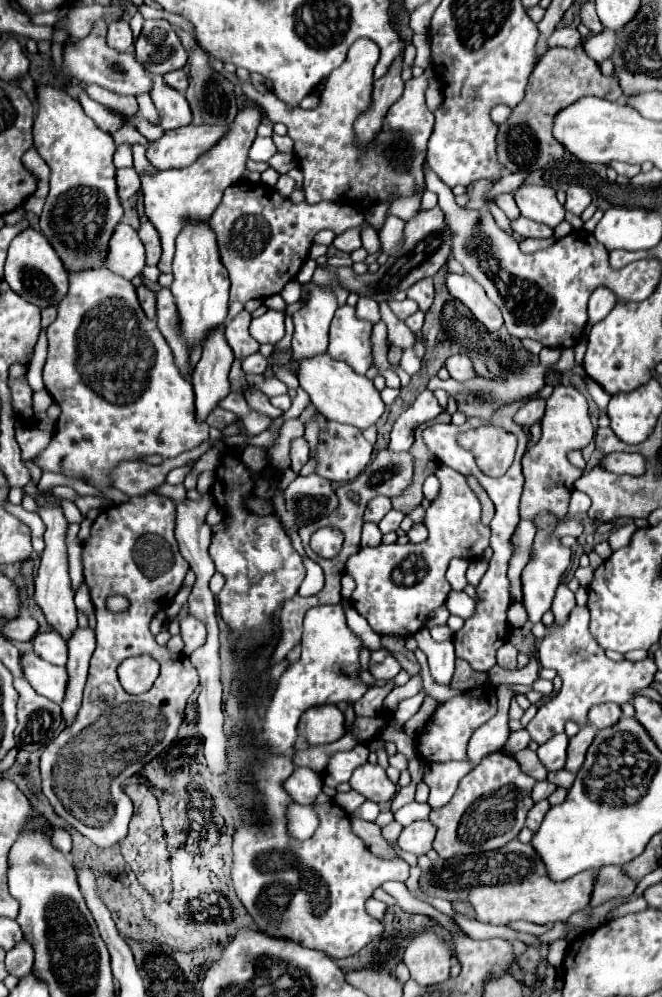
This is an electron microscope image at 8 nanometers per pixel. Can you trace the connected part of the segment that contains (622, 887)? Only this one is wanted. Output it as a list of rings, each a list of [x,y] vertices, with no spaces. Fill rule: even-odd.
[[[616,865],[602,867],[596,871],[590,907],[598,907],[612,897],[628,897],[634,893],[634,889],[636,889],[636,883],[632,879],[626,879],[626,875],[622,875],[620,867],[616,867]]]

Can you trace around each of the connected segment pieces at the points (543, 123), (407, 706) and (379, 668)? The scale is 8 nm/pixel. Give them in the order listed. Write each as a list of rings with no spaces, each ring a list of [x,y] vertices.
[[[582,45],[568,49],[568,47],[552,47],[546,51],[546,55],[536,63],[526,95],[522,103],[518,103],[512,109],[512,115],[508,117],[506,123],[498,125],[498,161],[502,167],[506,167],[510,173],[518,171],[534,171],[544,167],[550,161],[556,161],[564,155],[564,147],[552,139],[552,119],[554,115],[562,109],[574,103],[580,97],[594,95],[594,97],[604,97],[610,101],[618,101],[622,97],[622,89],[618,85],[616,75],[606,77],[602,75],[598,63],[588,57]]]
[[[422,689],[418,695],[414,695],[414,697],[410,697],[410,699],[404,699],[404,701],[398,705],[398,709],[394,711],[394,719],[396,719],[398,723],[408,721],[408,719],[420,709],[420,705],[422,705],[422,701],[424,701],[426,695],[428,695],[428,693]]]
[[[380,649],[380,651],[374,651],[370,655],[370,673],[376,677],[376,679],[382,679],[382,681],[390,681],[394,679],[398,673],[400,673],[400,663],[396,661],[396,657],[386,651],[386,649]]]

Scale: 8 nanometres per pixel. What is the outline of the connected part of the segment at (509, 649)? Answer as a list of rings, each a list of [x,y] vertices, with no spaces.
[[[504,643],[502,649],[498,649],[498,665],[504,669],[516,669],[516,647],[512,647],[510,643]]]

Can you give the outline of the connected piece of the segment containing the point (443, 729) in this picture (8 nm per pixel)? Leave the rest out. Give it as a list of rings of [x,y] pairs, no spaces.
[[[474,689],[474,691],[468,691],[464,695],[456,695],[434,711],[434,715],[428,719],[426,727],[418,735],[418,743],[416,743],[418,755],[424,761],[466,759],[466,745],[468,745],[468,739],[472,737],[472,733],[496,715],[496,695],[494,695],[494,691],[490,691],[490,695],[478,699],[476,695],[482,695],[482,693],[486,695],[484,689]]]

